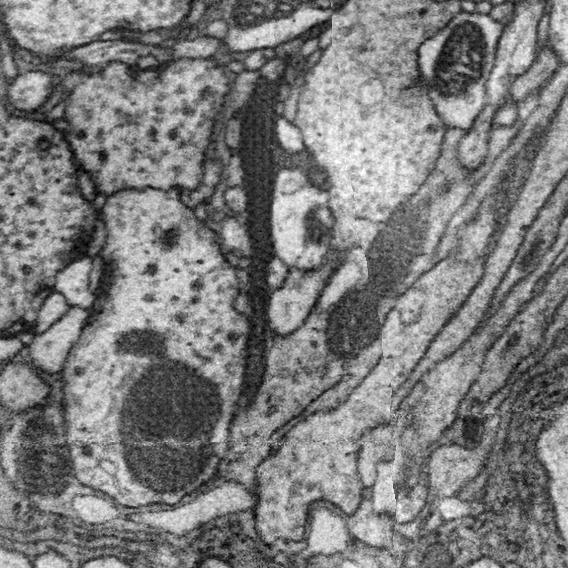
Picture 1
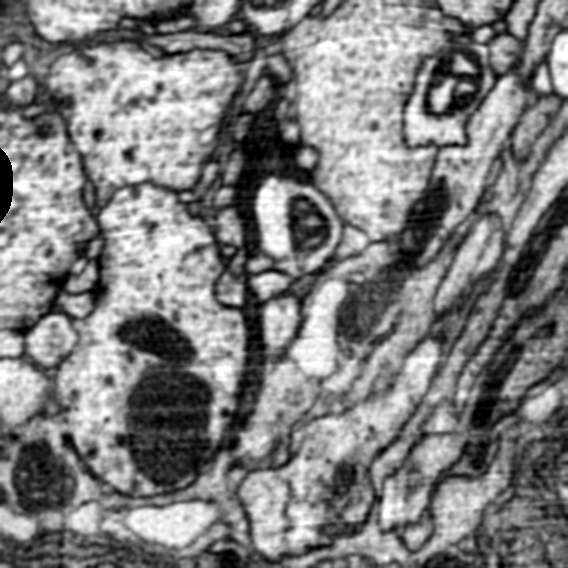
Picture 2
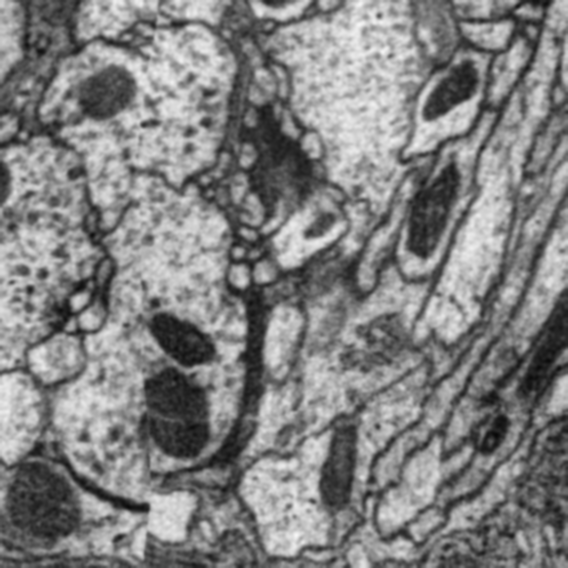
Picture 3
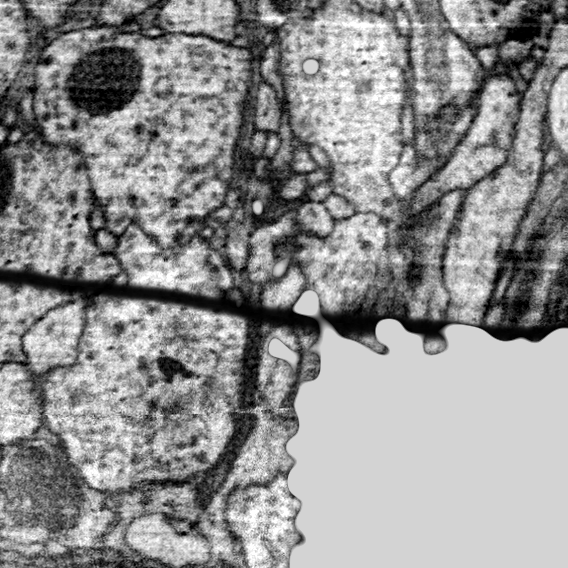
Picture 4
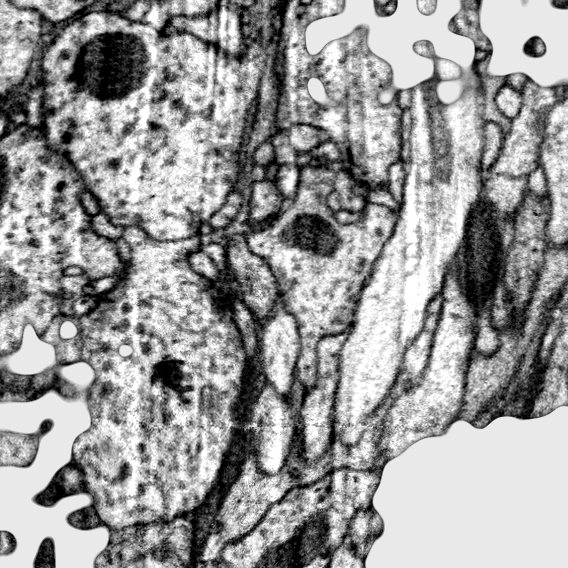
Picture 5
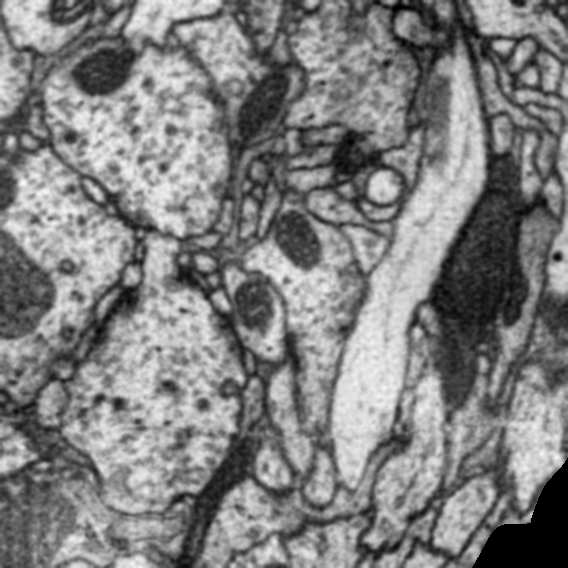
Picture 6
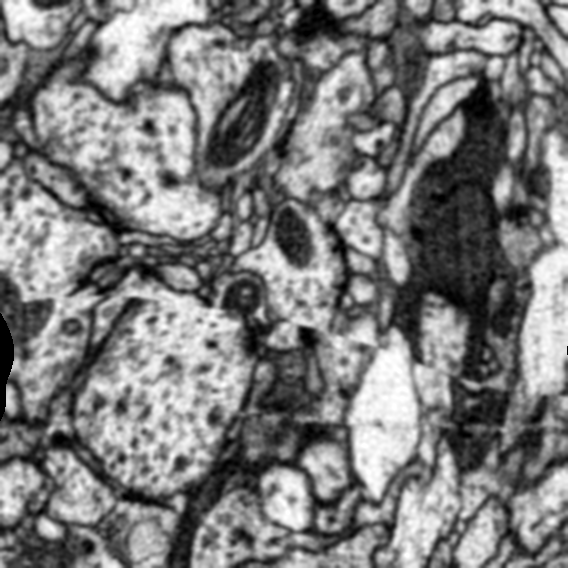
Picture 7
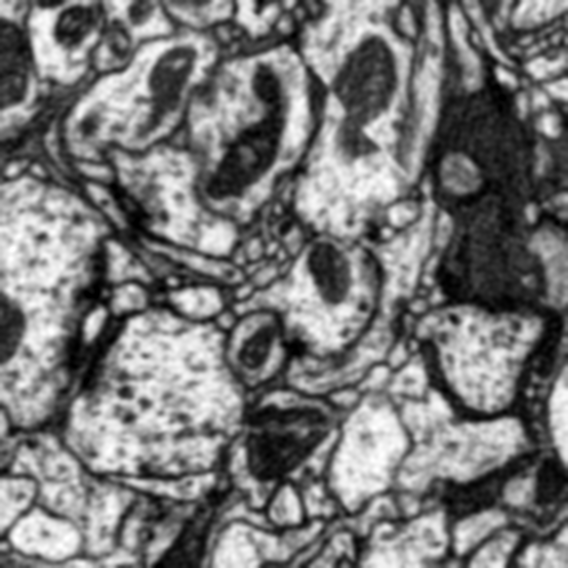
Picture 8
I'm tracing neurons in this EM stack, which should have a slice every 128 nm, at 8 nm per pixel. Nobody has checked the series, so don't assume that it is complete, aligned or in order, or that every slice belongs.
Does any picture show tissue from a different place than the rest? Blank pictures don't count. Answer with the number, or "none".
none

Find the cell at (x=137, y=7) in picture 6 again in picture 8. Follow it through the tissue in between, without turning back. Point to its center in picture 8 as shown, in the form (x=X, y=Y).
(x=128, y=109)

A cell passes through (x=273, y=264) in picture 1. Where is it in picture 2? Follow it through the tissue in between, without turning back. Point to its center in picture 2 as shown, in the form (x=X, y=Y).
(x=262, y=262)

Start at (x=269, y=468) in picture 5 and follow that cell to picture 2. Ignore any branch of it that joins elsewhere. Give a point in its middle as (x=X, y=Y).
(x=280, y=317)

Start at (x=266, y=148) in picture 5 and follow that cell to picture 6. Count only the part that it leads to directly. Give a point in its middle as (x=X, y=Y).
(x=259, y=173)

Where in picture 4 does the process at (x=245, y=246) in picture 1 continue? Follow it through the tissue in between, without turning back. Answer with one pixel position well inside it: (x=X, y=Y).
(x=336, y=276)

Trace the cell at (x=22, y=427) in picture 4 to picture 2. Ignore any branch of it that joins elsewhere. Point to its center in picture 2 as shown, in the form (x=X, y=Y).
(x=19, y=390)

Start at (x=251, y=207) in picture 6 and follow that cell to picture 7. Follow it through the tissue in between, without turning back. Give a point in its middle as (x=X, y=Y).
(x=242, y=236)

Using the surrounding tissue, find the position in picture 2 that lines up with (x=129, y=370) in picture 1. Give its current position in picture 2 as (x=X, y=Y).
(x=126, y=356)

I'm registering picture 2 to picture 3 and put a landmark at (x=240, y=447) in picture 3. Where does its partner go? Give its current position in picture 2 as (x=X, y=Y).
(x=232, y=462)

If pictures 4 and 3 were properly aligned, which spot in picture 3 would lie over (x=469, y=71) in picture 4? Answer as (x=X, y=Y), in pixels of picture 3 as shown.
(x=475, y=52)

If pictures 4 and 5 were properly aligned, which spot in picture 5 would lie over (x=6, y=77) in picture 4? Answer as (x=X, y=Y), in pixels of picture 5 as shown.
(x=15, y=58)

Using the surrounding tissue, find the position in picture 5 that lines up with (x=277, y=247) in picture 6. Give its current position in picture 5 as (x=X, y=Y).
(x=294, y=243)

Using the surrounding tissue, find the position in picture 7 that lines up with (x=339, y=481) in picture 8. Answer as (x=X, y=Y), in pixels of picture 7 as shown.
(x=361, y=484)

